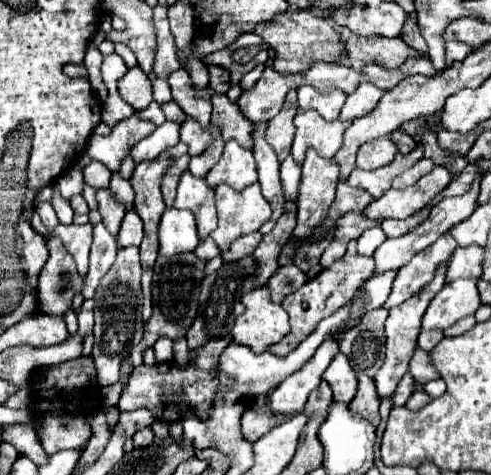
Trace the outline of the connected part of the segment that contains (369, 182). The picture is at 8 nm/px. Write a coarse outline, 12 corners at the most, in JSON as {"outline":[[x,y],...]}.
{"outline":[[418,145],[392,163],[364,171],[354,167],[346,183],[378,199],[392,179],[422,157]]}

